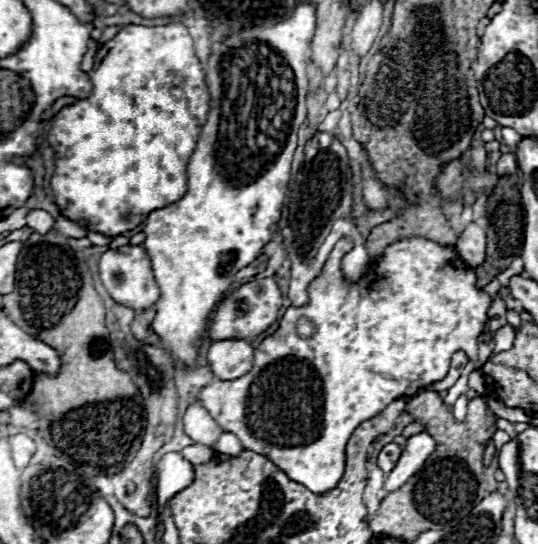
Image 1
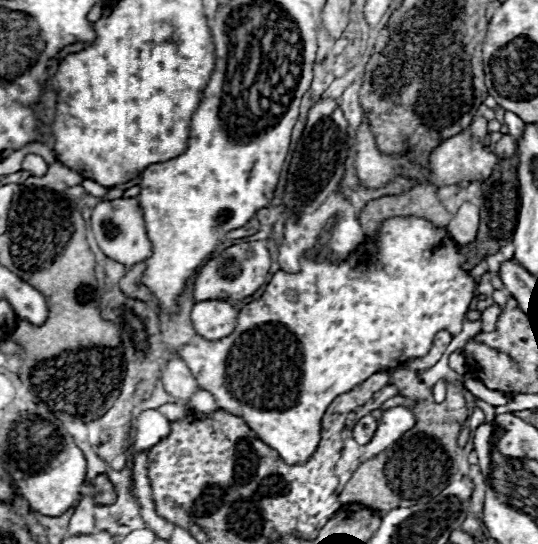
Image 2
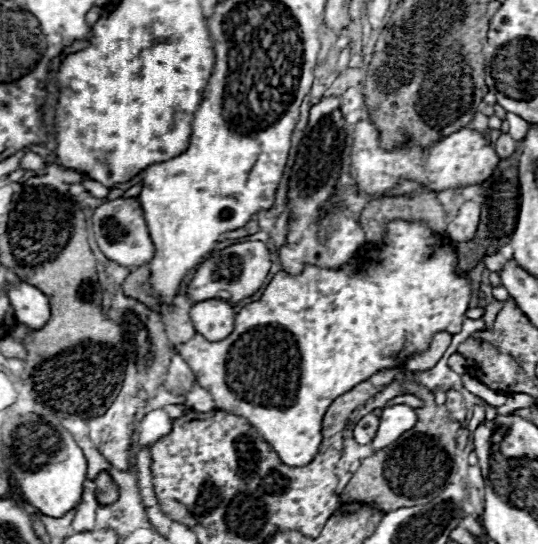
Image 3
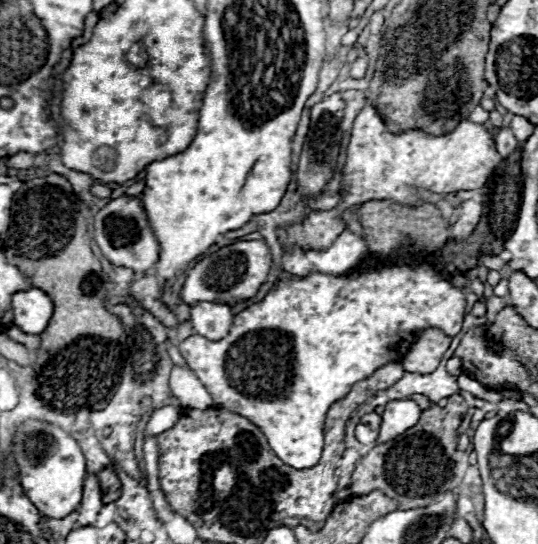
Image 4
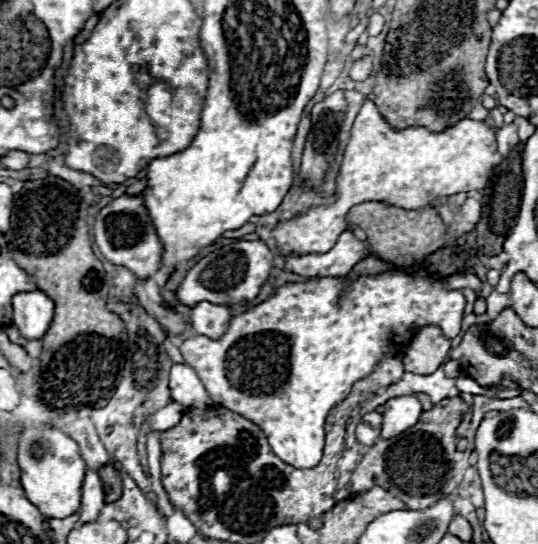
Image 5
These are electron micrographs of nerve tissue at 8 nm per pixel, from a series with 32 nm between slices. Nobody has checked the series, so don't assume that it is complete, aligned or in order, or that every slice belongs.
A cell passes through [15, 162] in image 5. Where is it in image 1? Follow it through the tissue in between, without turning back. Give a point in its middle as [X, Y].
[41, 221]

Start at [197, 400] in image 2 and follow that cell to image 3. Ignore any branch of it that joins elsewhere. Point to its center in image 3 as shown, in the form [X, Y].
[199, 399]

